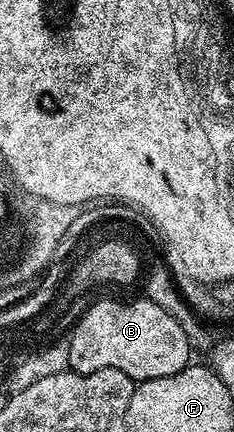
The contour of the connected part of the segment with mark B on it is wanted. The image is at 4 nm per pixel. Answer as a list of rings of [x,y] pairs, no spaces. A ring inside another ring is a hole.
[[[138,298],[126,306],[121,300],[117,305],[96,306],[87,314],[69,348],[69,369],[87,374],[100,372],[100,368],[120,368],[120,372],[139,383],[180,372],[191,365],[190,354],[192,347],[186,343],[178,326],[167,318],[167,313],[162,312],[160,304],[146,305]]]

